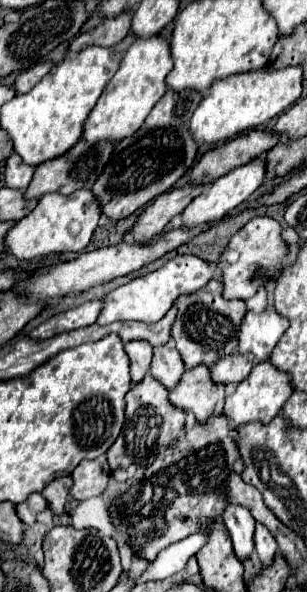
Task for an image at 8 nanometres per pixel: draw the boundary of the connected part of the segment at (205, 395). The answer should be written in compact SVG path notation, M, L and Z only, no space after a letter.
M199 364L183 372L179 384L169 392L171 404L183 410L191 410L199 422L205 422L217 408L217 402L225 400L225 386L211 380L207 366Z

